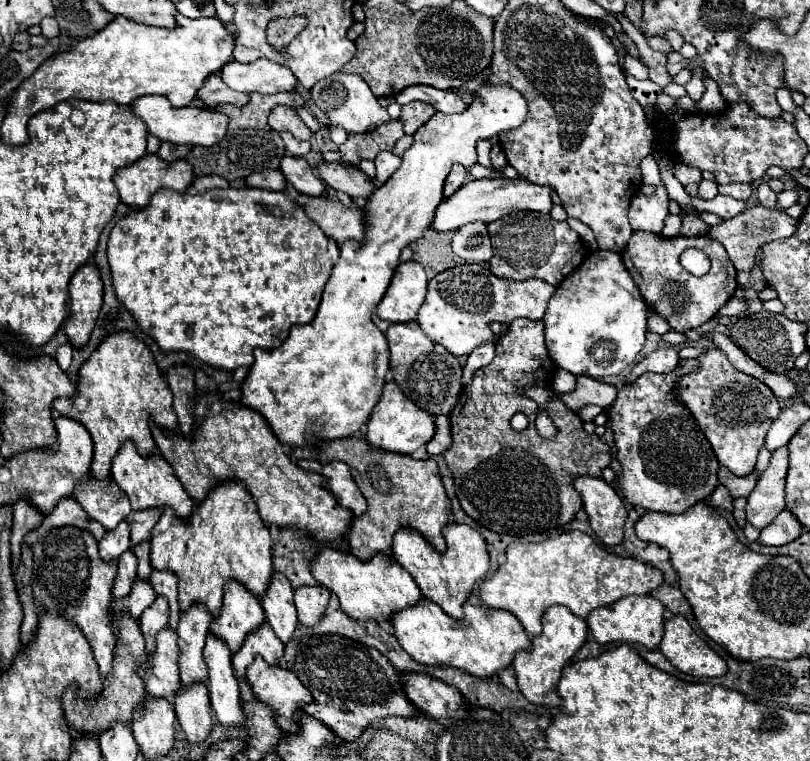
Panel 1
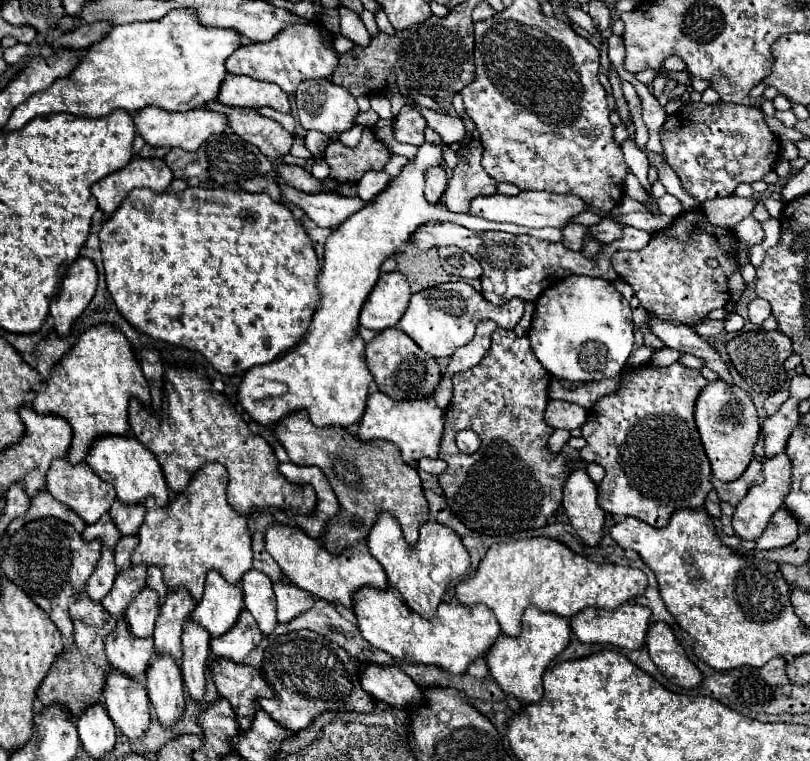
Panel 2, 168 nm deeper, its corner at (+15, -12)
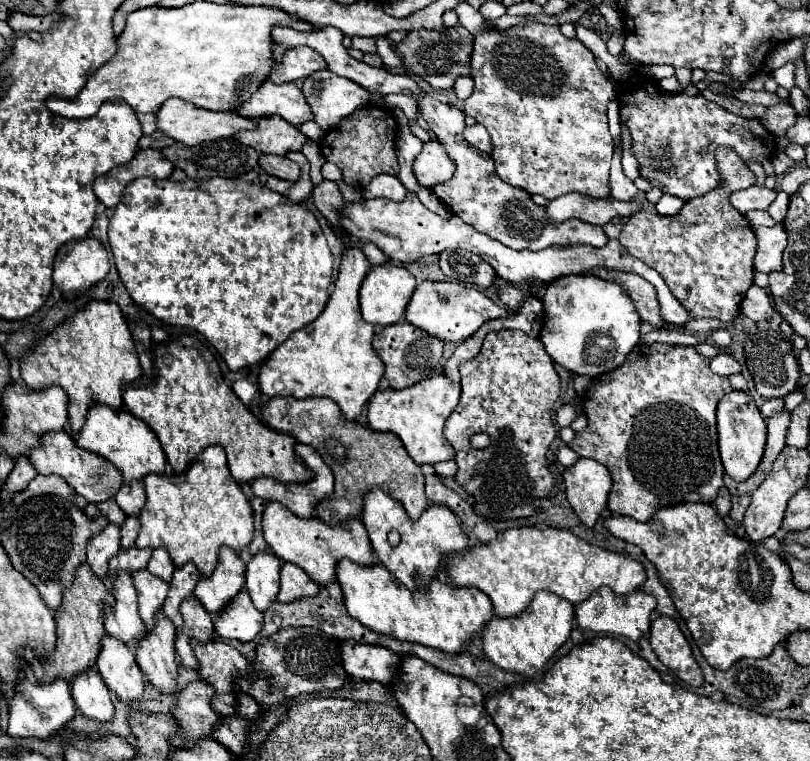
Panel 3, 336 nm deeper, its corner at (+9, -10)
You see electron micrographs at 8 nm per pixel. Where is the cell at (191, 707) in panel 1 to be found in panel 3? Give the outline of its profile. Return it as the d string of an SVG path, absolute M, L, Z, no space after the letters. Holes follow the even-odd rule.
M159 614L159 626L147 632L147 638L135 648L137 664L147 682L163 694L177 690L177 654L175 654L175 626Z

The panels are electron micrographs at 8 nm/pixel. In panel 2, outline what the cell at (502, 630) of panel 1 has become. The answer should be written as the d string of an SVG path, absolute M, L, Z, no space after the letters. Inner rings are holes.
M365 586L357 590L353 614L357 618L361 636L371 646L391 654L397 660L439 666L443 670L449 670L451 674L465 674L467 666L483 656L501 634L495 614L483 604L463 606L443 602L443 610L439 608L439 612L427 620L413 612L393 586L381 590Z

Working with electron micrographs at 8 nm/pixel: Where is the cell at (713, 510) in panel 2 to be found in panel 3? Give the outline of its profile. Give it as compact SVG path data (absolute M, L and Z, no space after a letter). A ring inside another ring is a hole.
M725 486L719 488L719 494L717 494L713 504L715 504L719 516L727 516L729 514L729 510L731 510L731 494L729 494L729 490Z

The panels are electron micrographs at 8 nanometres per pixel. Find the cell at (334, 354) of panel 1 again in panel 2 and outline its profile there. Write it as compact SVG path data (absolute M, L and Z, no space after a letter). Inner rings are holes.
M433 144L419 146L415 162L407 162L403 172L397 178L391 180L391 184L381 192L381 196L377 196L373 202L369 202L361 212L349 216L349 220L345 220L327 238L327 242L325 242L325 266L319 274L319 290L321 290L323 306L313 316L313 322L311 322L309 330L305 332L305 336L301 338L301 342L295 348L283 352L279 358L275 358L273 364L263 364L263 366L255 366L255 368L247 370L247 374L241 380L239 402L255 422L259 422L263 426L265 424L275 424L283 416L287 416L291 412L297 412L297 410L303 410L303 408L309 408L309 416L311 416L311 422L315 426L335 424L335 426L347 428L347 426L361 420L361 416L365 412L367 392L369 392L369 384L373 382L373 376L371 376L371 372L367 368L367 362L365 362L365 342L357 334L359 312L361 312L361 306L365 304L365 298L373 290L373 284L377 282L377 278L381 274L381 270L379 270L381 262L385 258L393 256L395 252L401 252L401 248L405 248L411 232L419 224L425 224L425 222L455 222L455 218L457 218L457 214L453 214L453 212L445 212L439 206L431 206L423 196L425 170L431 168L431 166L437 166L437 164L445 166L441 148L433 146Z

